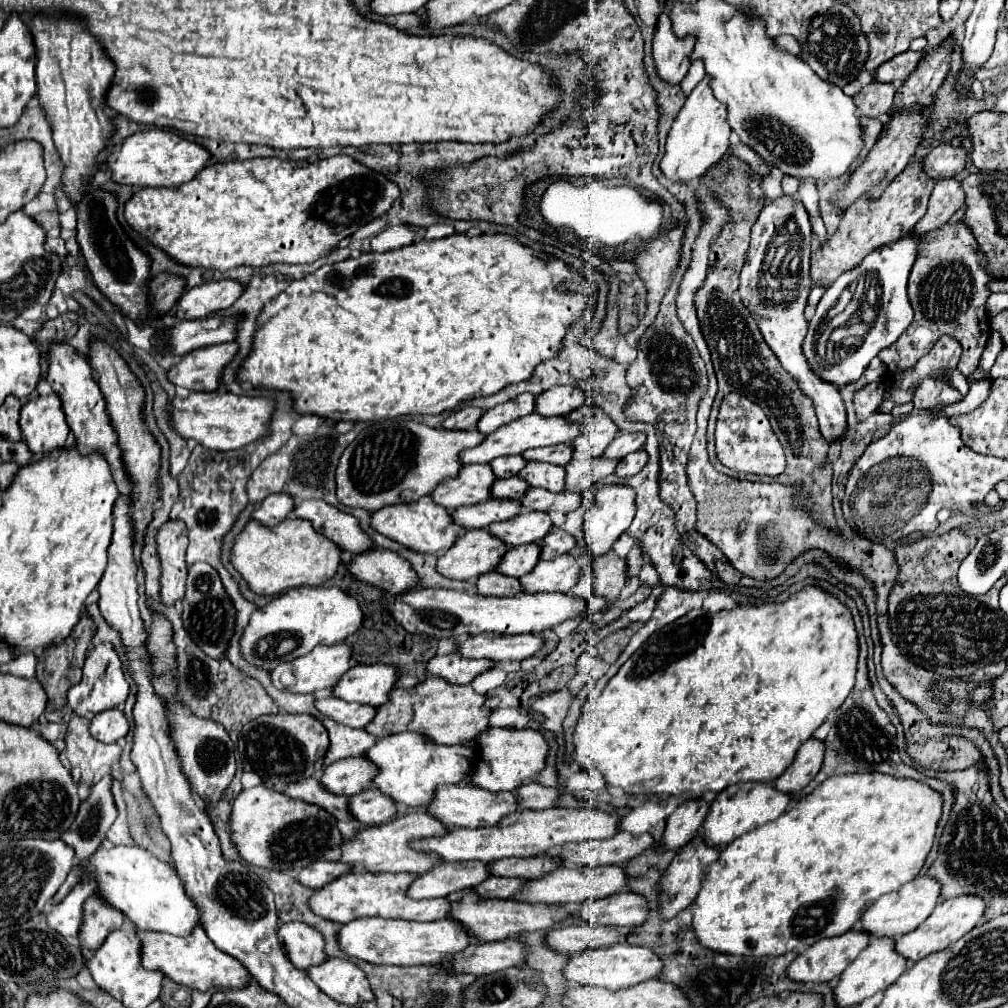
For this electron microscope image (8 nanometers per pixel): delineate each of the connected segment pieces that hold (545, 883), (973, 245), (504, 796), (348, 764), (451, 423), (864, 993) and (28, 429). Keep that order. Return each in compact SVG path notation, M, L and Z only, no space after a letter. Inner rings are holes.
M561 864L544 878L528 882L528 886L516 896L516 900L528 902L546 902L546 904L568 904L568 902L596 902L610 894L622 892L628 886L628 874L622 866L598 866L590 868L575 864Z
M964 222L946 224L928 232L908 280L908 298L914 308L914 320L892 346L878 354L888 366L888 376L914 366L916 360L930 352L942 334L950 334L962 344L964 352L960 364L964 364L964 376L970 376L978 368L980 356L990 338L986 300L990 296L988 284L992 280L994 278L986 268L986 254L980 250L972 230Z
M464 784L464 786L440 786L436 790L436 802L432 802L430 812L438 816L448 828L484 828L496 826L504 816L518 810L518 798L514 792L488 792L484 788Z
M364 756L344 758L340 762L330 764L324 770L322 784L326 790L330 790L334 794L354 796L354 794L360 794L372 786L372 780L378 774L376 768L378 766L374 766L374 762L370 762Z
M466 406L462 408L460 412L454 412L450 414L446 420L444 420L444 428L450 428L450 430L474 430L478 420L482 416L482 408L474 408L474 406Z
M870 938L870 944L866 950L860 952L860 956L844 970L840 980L834 986L836 1002L838 1006L856 1006L862 1000L874 996L880 990L886 990L890 984L894 984L902 972L910 966L910 960L896 952L896 942L892 938Z
M58 394L32 396L20 412L20 428L32 454L48 454L64 446L70 426L66 422Z

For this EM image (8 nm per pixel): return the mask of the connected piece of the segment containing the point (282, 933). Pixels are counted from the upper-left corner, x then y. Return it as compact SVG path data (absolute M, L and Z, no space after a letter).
M288 922L280 924L278 930L280 944L292 964L300 970L308 970L312 966L322 964L328 956L324 952L324 936L316 928L304 922Z

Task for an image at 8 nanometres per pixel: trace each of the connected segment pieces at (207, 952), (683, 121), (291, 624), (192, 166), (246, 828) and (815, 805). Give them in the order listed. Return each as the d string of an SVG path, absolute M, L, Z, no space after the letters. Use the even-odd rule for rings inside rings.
M196 926L196 930L192 930L188 938L160 934L160 932L138 932L138 934L142 940L142 964L148 970L156 970L156 968L162 970L164 976L172 978L176 984L206 992L210 988L216 990L246 988L250 982L250 972L236 958L218 950L212 944L212 940L206 936L202 926Z
M708 76L692 90L692 94L686 98L686 104L682 106L676 122L672 124L672 130L666 140L666 154L660 162L662 172L670 180L678 182L688 182L694 178L700 178L706 168L716 164L720 156L728 150L730 144L730 124L728 124L728 106L716 100L712 88L710 88Z
M300 586L274 598L270 604L258 608L240 640L242 656L266 670L274 670L282 662L292 662L298 656L312 652L320 644L338 644L362 626L362 608L354 596L332 586Z
M172 130L136 132L122 142L120 150L110 152L106 158L108 168L112 170L112 180L136 188L144 188L144 186L176 188L180 184L190 182L208 164L208 160L210 160L210 152L204 146L184 140Z
M264 784L242 790L232 806L232 834L242 860L270 870L302 870L314 860L320 860L320 850L326 854L338 850L342 834L336 818L320 806L298 798L288 798L284 792Z
M854 772L854 774L840 774L840 776L826 778L814 792L810 792L800 800L794 800L778 820L768 822L766 826L758 826L748 834L742 834L740 838L736 838L736 842L726 844L720 850L718 862L708 866L702 890L696 896L692 928L696 930L696 936L702 946L716 952L740 954L740 956L780 956L792 950L808 948L814 942L818 942L822 936L840 936L848 932L860 920L864 910L868 910L868 906L872 906L872 902L876 902L882 894L894 892L902 884L918 876L918 872L922 870L928 858L928 852L934 846L934 838L936 838L934 834L938 828L940 816L942 816L942 794L920 780L896 778L882 772Z

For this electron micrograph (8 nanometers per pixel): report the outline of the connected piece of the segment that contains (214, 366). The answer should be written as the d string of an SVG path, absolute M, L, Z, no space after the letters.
M238 342L204 346L188 352L168 372L170 382L190 390L218 390L222 370L236 358Z

